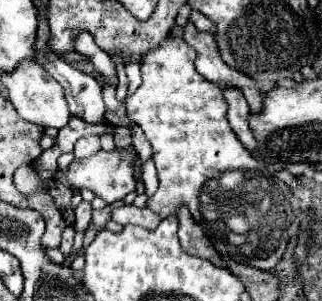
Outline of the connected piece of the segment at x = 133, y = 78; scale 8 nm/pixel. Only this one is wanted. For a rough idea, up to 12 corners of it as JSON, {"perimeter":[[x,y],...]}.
{"perimeter":[[129,62],[125,67],[129,88],[125,100],[142,82],[140,66]]}

